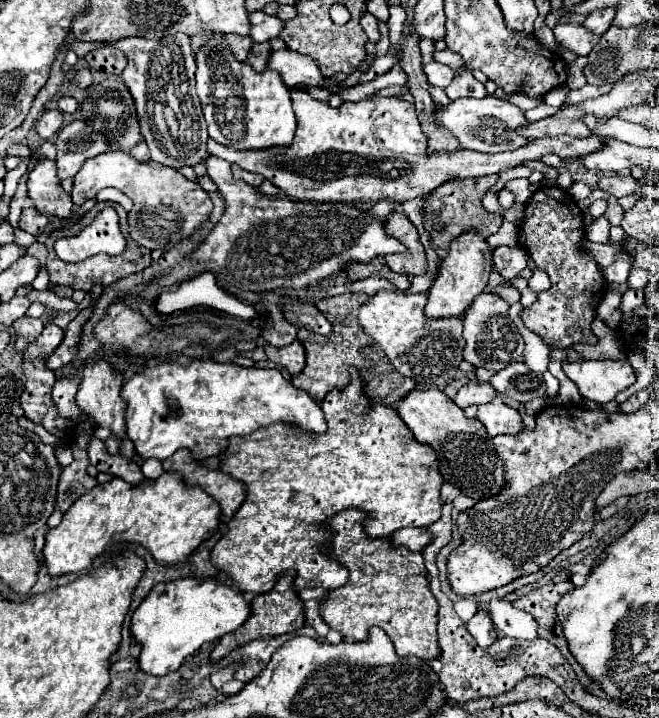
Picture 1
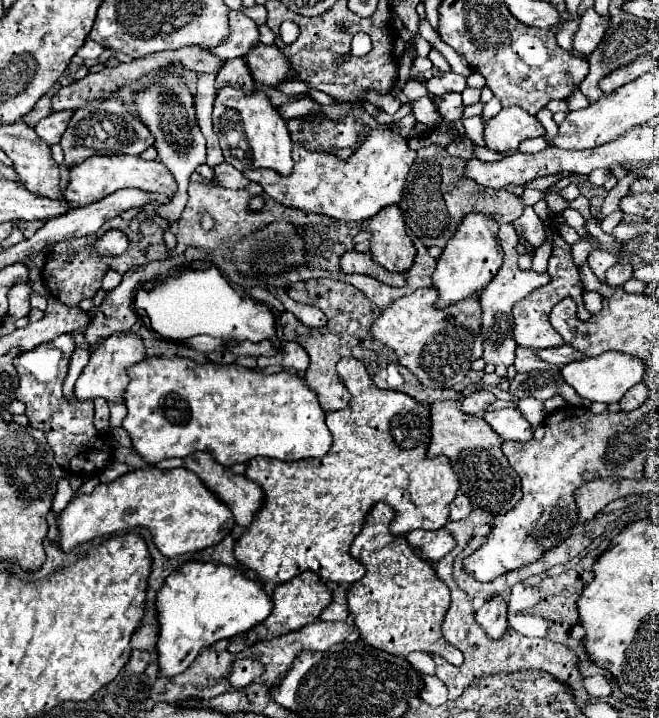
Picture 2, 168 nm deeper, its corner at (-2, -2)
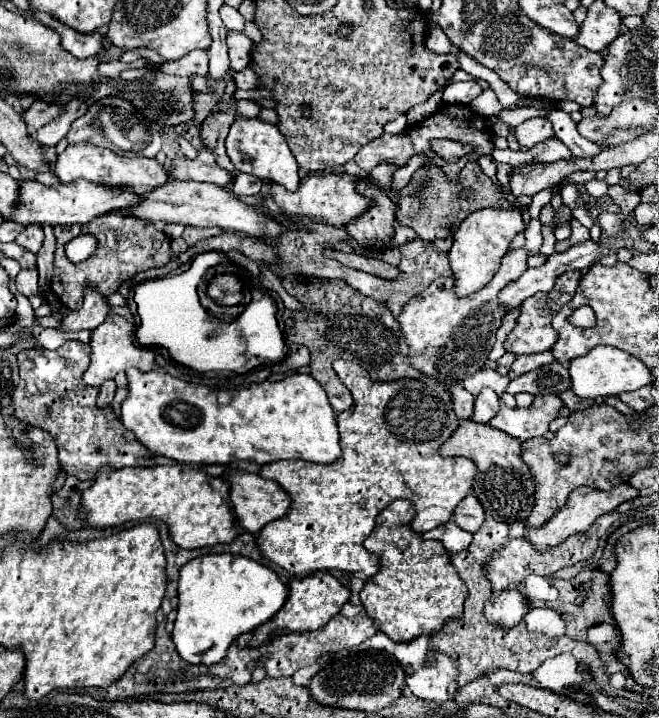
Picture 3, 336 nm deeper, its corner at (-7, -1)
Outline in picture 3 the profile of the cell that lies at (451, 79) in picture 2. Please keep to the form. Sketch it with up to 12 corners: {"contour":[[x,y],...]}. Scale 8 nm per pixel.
{"contour":[[451,82],[445,104],[469,104],[481,94],[477,82]]}

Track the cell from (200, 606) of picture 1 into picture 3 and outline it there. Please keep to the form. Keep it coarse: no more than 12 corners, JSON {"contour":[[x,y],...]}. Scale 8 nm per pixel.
{"contour":[[241,554],[181,568],[173,642],[213,666],[289,588]]}

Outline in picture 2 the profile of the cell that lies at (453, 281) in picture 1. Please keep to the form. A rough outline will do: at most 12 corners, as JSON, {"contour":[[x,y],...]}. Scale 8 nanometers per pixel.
{"contour":[[470,213],[438,257],[438,309],[478,295],[502,267],[498,223]]}

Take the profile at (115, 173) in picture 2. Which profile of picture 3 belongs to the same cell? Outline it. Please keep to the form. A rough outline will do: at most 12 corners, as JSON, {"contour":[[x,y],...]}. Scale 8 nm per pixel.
{"contour":[[69,144],[53,174],[147,194],[169,180],[155,160]]}

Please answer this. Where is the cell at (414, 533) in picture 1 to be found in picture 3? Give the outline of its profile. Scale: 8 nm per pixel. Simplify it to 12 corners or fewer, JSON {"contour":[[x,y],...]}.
{"contour":[[453,520],[425,532],[423,538],[441,540],[451,554],[465,550],[473,534]]}

